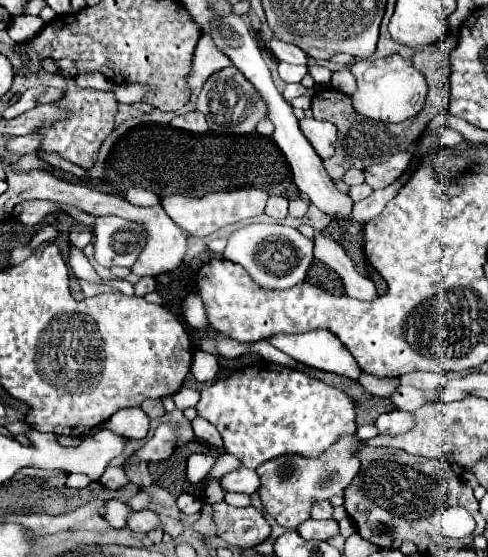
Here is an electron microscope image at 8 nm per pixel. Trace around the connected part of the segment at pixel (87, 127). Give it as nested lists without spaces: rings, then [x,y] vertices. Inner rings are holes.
[[[66,78],[66,80],[68,91],[61,100],[54,104],[62,107],[64,111],[68,111],[70,115],[66,119],[48,123],[46,127],[40,127],[36,131],[38,135],[42,135],[42,143],[40,143],[40,149],[36,151],[36,155],[56,153],[56,155],[64,157],[66,161],[80,165],[82,169],[92,169],[102,141],[114,131],[114,115],[116,115],[118,101],[112,91],[104,93],[104,91],[94,91],[94,89],[78,89],[75,78]]]

